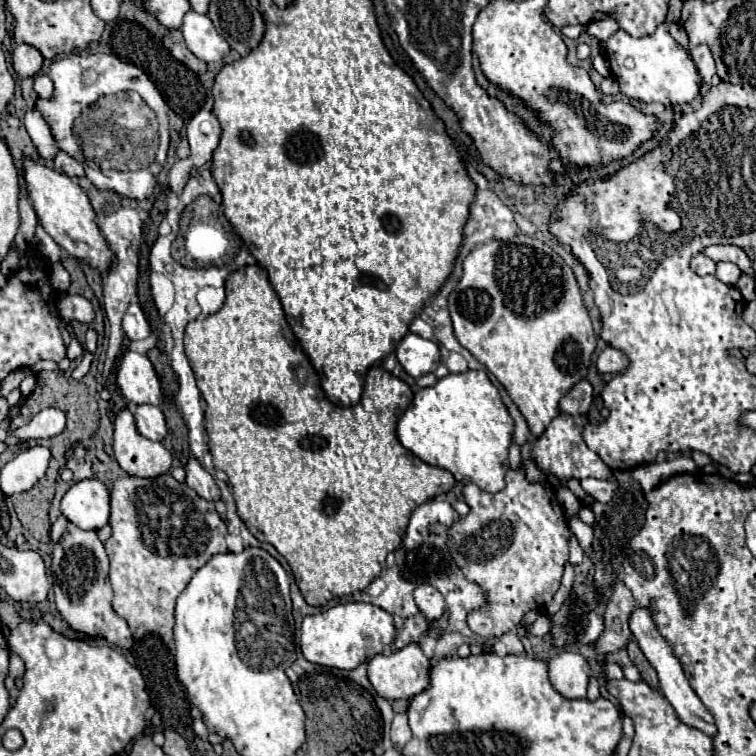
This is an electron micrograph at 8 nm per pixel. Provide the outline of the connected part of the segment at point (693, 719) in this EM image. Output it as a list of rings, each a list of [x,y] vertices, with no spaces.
[[[635,607],[633,613],[631,613],[631,617],[629,617],[629,629],[631,629],[633,637],[637,639],[641,651],[643,651],[645,657],[649,659],[649,663],[655,667],[657,677],[659,677],[661,693],[665,695],[665,699],[667,699],[667,701],[671,703],[671,707],[675,709],[675,715],[677,715],[683,723],[687,723],[687,725],[691,725],[691,727],[697,727],[699,731],[703,731],[703,733],[709,735],[709,737],[715,737],[715,719],[713,719],[711,713],[705,709],[705,705],[699,701],[697,693],[691,689],[689,679],[685,677],[679,659],[675,657],[671,645],[659,635],[659,631],[657,631],[657,627],[655,627],[655,623],[653,623],[653,619],[651,619],[649,609]]]

